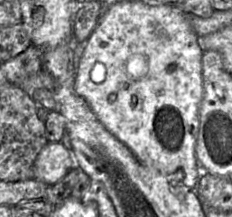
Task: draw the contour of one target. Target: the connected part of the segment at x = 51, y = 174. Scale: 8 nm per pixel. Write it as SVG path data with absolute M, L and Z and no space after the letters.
M48 142L33 164L33 178L51 186L64 178L74 166L74 158L61 142Z

